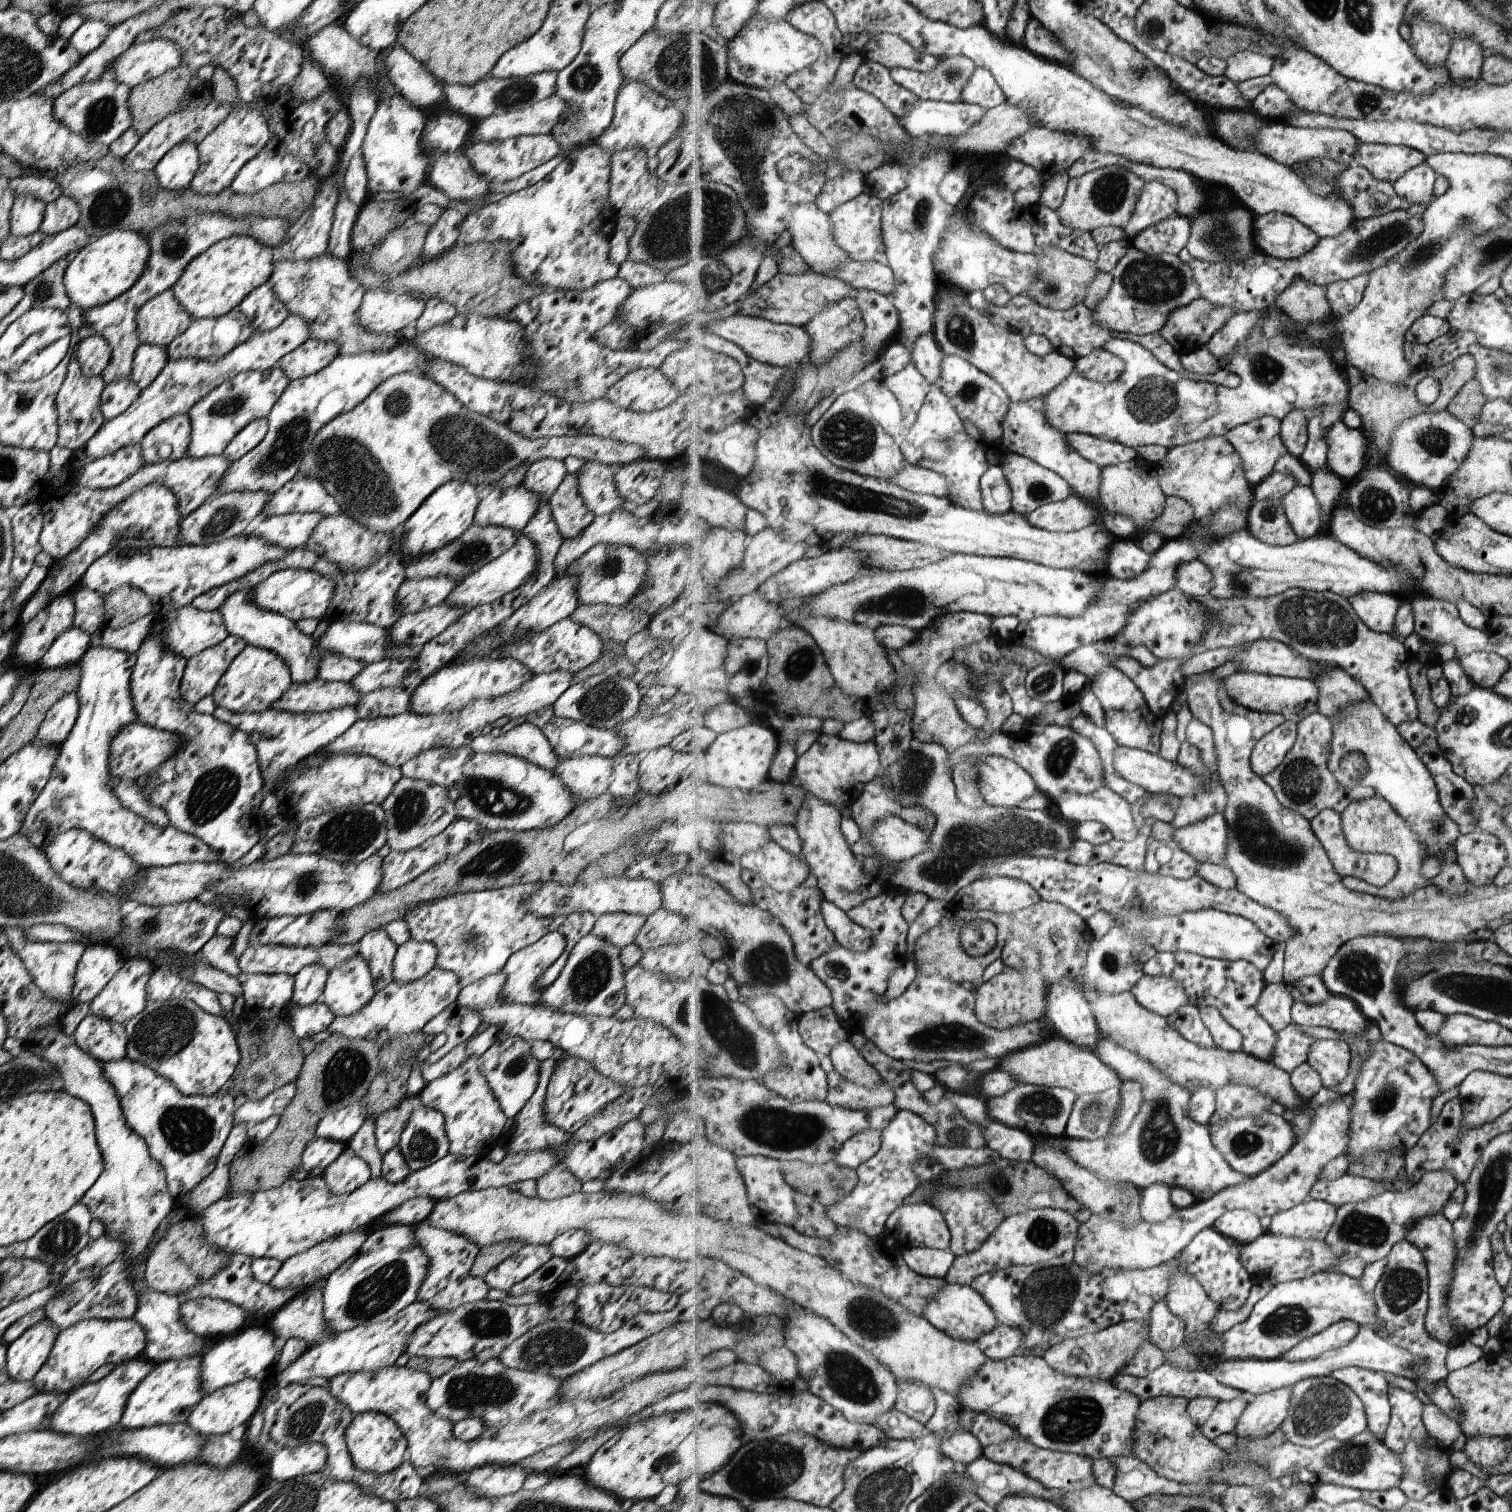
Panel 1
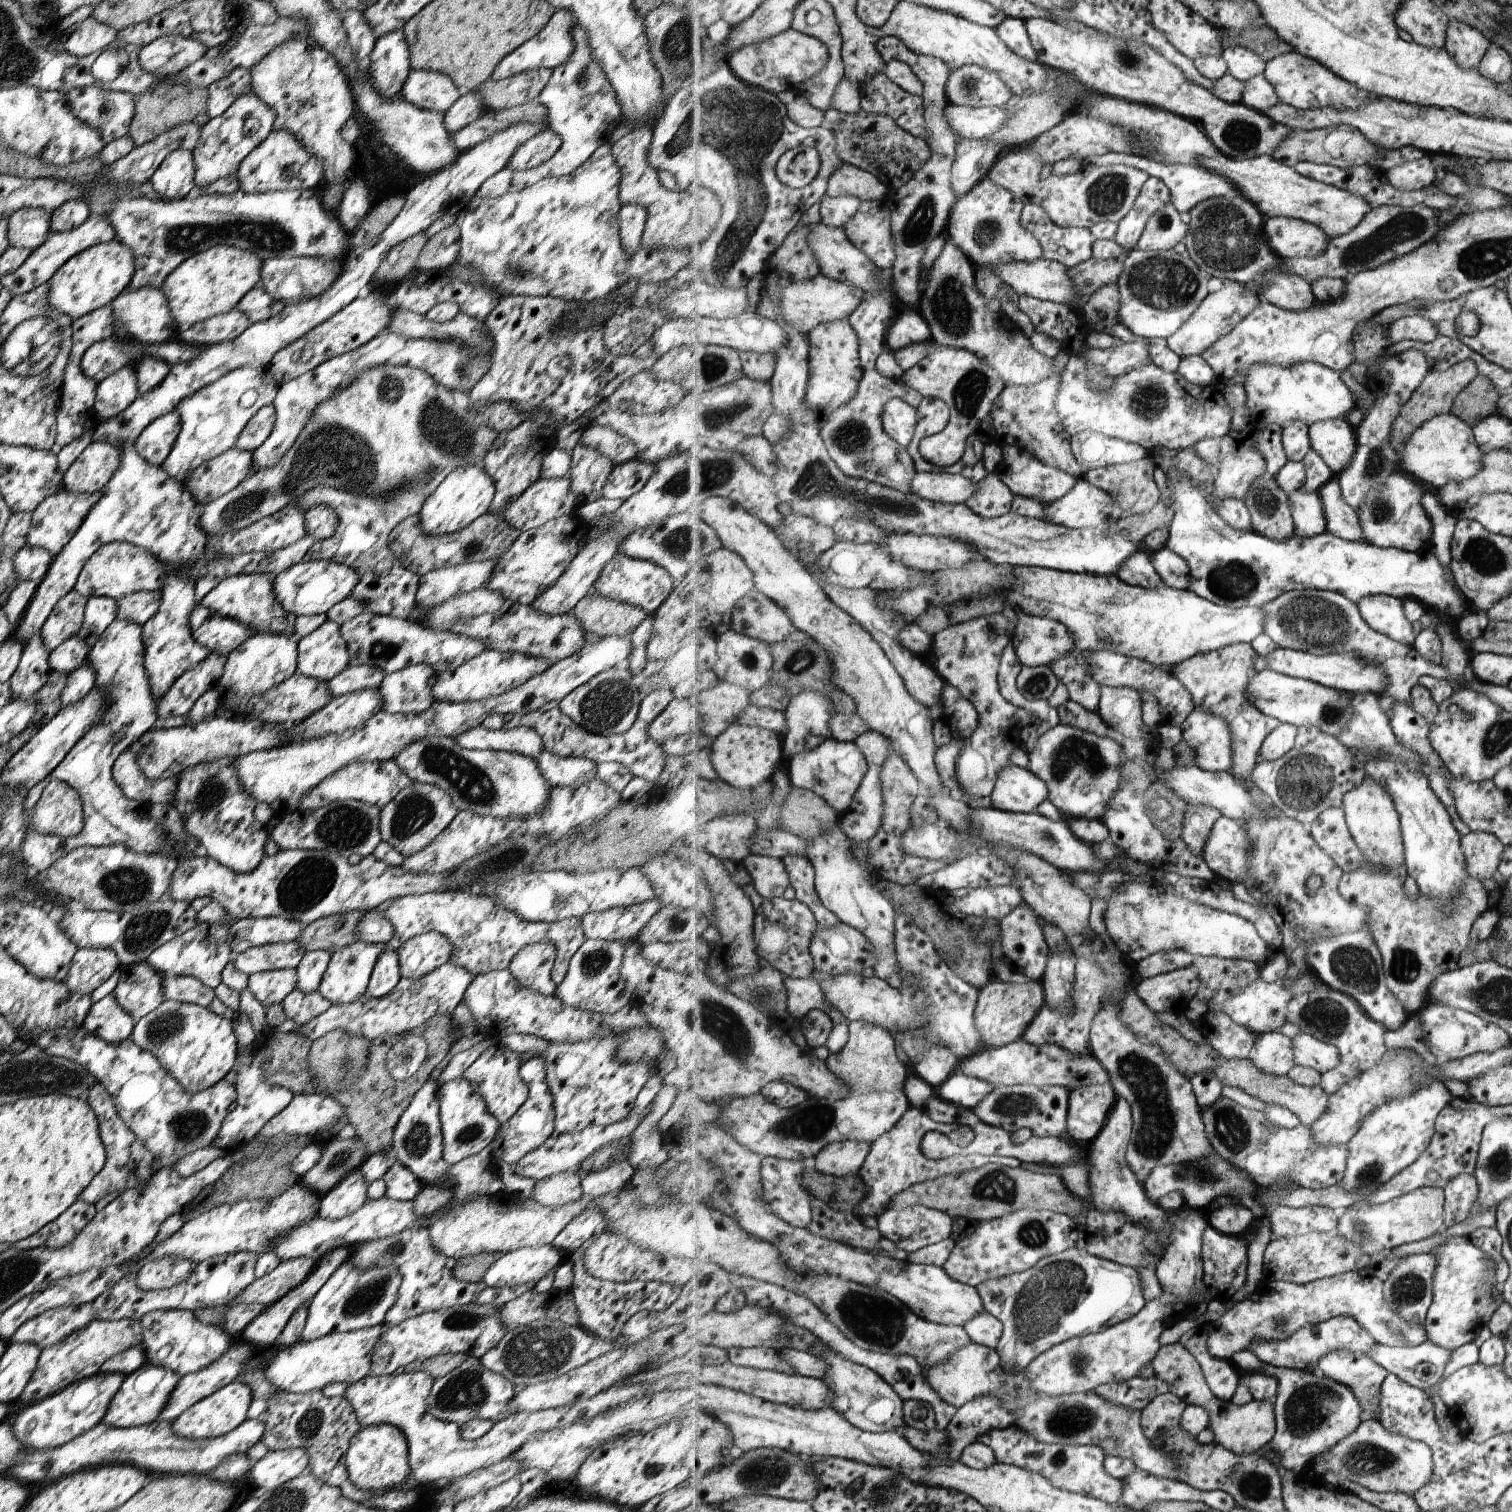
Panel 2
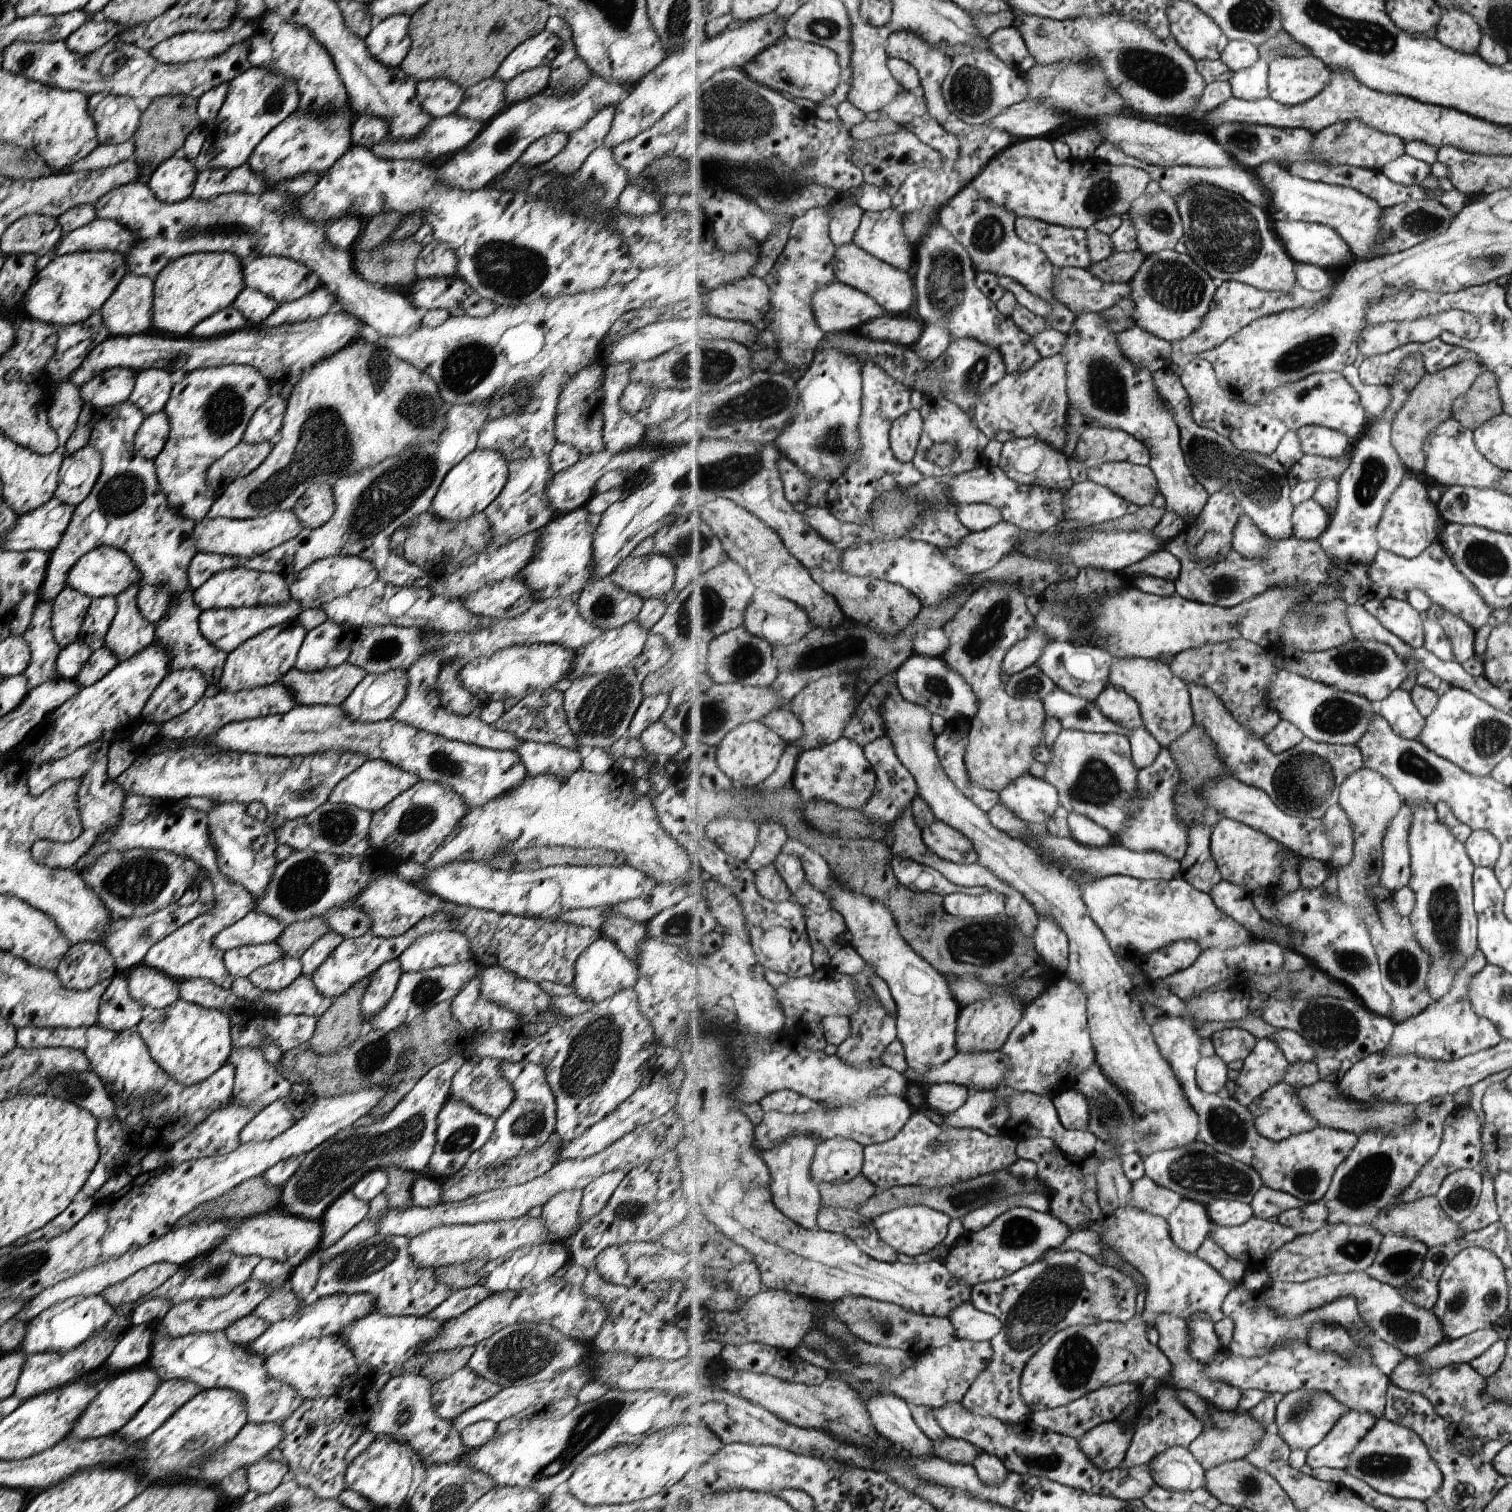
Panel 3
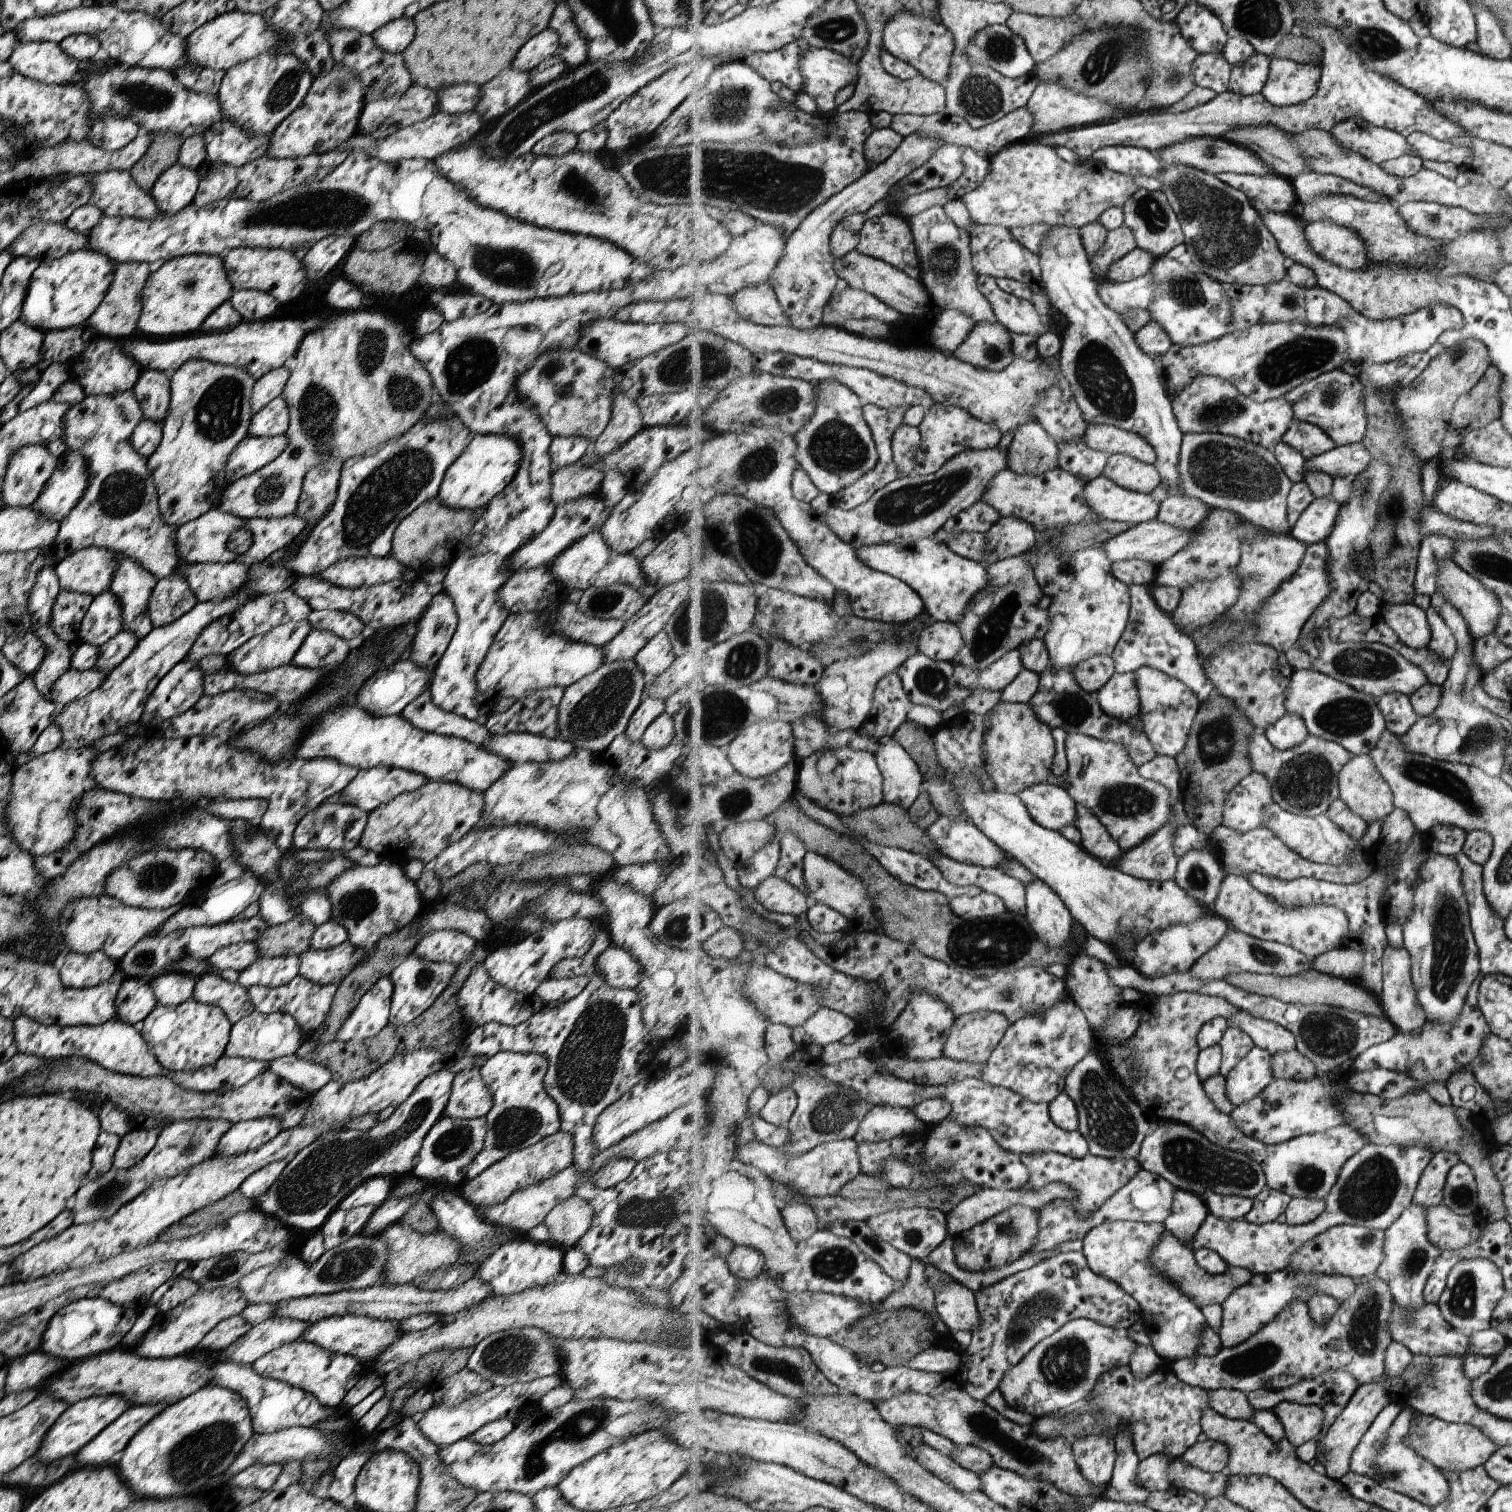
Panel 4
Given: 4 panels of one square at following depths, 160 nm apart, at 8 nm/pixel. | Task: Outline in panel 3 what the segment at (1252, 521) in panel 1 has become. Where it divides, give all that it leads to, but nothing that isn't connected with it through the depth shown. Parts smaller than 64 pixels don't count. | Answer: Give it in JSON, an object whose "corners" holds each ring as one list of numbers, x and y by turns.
{"corners":[[1167,365,1162,369,1154,372,1154,383,1158,387,1159,394,1164,398,1169,407,1172,408,1174,419,1181,430,1182,449,1186,455,1187,464,1191,470,1197,475,1199,480,1203,480,1201,476,1205,476,1205,486,1211,494,1218,490,1231,491,1241,502,1241,506,1255,524,1271,539,1288,539,1294,535,1294,503,1292,502,1291,493,1292,487,1288,478,1289,469,1285,470,1279,460,1275,457,1265,456,1257,453,1229,454,1223,450,1223,446,1219,442,1231,442,1229,437,1219,436,1217,431,1202,427,1194,419,1192,413,1190,395,1182,383,1179,371,1176,372,1171,366]]}

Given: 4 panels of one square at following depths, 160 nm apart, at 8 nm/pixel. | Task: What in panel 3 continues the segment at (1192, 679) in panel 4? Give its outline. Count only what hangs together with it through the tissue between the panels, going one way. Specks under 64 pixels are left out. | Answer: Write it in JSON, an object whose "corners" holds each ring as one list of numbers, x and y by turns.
{"corners":[[1187,683,1190,687,1194,719,1198,725,1203,725,1216,744,1220,758,1226,768,1239,780,1248,785,1263,789,1273,799,1281,810,1300,819,1322,819,1333,806,1339,804,1342,784,1359,769,1365,768,1362,750,1355,745,1339,745,1328,742,1317,742,1305,737,1294,749,1281,754,1275,754,1261,737,1256,737,1247,730,1225,706,1225,703,1215,694,1213,689,1195,683]]}

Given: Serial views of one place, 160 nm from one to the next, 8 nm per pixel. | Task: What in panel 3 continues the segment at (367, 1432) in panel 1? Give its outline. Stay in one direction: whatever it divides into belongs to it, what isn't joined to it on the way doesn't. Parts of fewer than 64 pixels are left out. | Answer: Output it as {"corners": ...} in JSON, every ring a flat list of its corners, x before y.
{"corners":[[376,1437,349,1464,344,1472,344,1482,347,1489,364,1496,372,1508,385,1507,391,1510,399,1509,404,1504,409,1482,411,1482,411,1456,414,1450,405,1442,397,1439]]}

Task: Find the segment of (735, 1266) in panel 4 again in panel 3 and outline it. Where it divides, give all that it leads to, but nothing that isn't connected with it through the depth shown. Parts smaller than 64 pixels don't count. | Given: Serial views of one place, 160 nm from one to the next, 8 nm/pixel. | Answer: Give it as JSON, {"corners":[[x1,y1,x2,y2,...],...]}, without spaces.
{"corners":[[744,1262,726,1271,726,1278,731,1289,742,1299,750,1299,764,1288,761,1269,756,1262]]}

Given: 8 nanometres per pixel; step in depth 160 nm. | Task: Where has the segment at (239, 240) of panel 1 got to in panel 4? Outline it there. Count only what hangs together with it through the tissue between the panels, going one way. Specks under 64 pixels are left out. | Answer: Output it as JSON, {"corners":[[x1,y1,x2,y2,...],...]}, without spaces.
{"corners":[[192,254,173,257,153,266,141,291,139,318,135,334,145,338,169,339,198,332,201,323,233,290,221,255]]}

